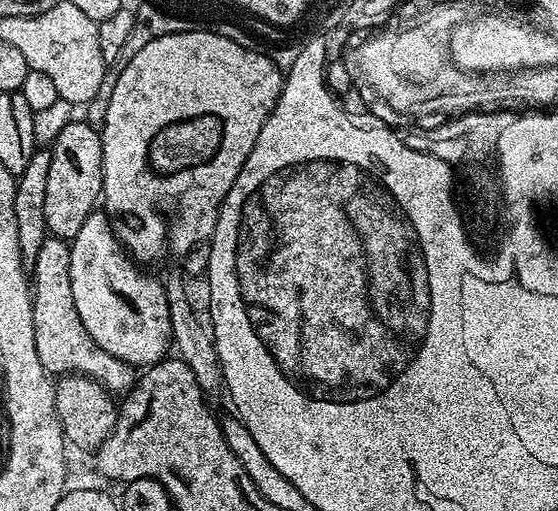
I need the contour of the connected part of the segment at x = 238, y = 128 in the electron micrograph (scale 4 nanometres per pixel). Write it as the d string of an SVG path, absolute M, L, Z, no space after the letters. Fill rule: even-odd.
M192 27L185 33L163 35L147 43L121 70L108 104L106 122L100 131L103 147L101 195L104 212L112 219L123 221L133 237L160 238L163 233L163 226L151 219L145 205L145 197L155 188L155 176L147 164L148 147L163 127L210 113L221 121L222 139L218 149L231 149L231 161L251 155L255 139L259 139L259 131L275 107L283 84L283 72L272 61L270 54L256 51L256 48L245 48L232 42L212 28Z

